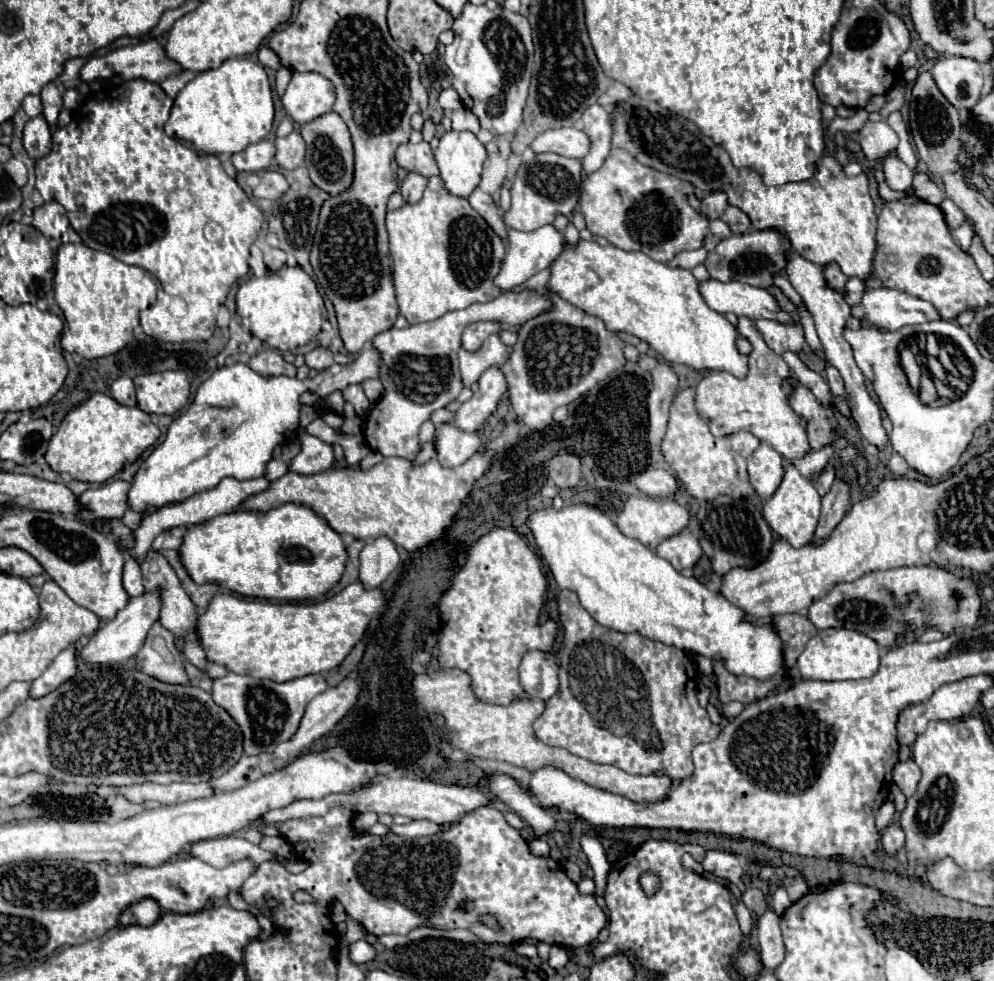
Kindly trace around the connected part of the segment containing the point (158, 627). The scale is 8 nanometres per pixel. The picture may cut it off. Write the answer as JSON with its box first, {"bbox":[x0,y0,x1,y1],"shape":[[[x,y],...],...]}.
{"bbox":[136,622,190,684],"shape":[[[156,622],[148,632],[148,638],[146,638],[142,650],[136,654],[138,670],[156,678],[156,680],[160,680],[160,682],[166,682],[166,684],[190,684],[182,662],[184,662],[184,658],[182,658],[178,646],[174,642],[174,634],[170,630],[166,630],[160,622]]]}

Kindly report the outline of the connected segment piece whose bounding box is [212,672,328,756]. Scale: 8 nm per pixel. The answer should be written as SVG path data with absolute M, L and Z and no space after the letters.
M228 672L224 678L216 678L214 684L212 684L212 698L214 702L224 708L232 718L234 722L240 726L242 730L242 736L244 736L244 754L248 756L258 756L262 752L274 752L278 744L290 740L298 726L300 726L300 720L304 716L304 710L308 706L308 702L316 696L316 694L322 694L324 690L328 688L326 680L322 678L322 674L310 674L310 676L302 676L302 678L296 678L296 680L290 680L290 682L272 682L272 680L260 680L260 678L252 678L252 676L240 676L240 674L234 674L234 672Z

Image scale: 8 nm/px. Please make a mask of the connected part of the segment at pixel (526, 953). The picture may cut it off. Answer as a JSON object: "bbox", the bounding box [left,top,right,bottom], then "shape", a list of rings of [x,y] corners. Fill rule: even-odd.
{"bbox":[512,942,538,959],"shape":[[[520,942],[512,945],[513,950],[520,956],[529,959],[538,957],[538,951],[535,945]]]}

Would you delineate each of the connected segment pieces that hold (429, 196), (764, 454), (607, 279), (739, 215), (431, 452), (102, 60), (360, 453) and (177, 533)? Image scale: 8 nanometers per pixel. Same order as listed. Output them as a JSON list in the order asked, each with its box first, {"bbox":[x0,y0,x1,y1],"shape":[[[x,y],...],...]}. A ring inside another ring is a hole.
[{"bbox":[386,176,506,324],"shape":[[[432,176],[420,202],[404,204],[398,210],[386,214],[386,228],[390,236],[390,256],[394,262],[394,288],[400,314],[410,324],[420,324],[436,320],[448,310],[460,310],[474,302],[490,302],[502,294],[494,284],[494,276],[500,272],[502,260],[506,256],[504,242],[494,234],[486,220],[470,206],[468,200],[460,200],[444,192],[440,176]]]},{"bbox":[748,442,784,500],"shape":[[[762,442],[754,450],[754,454],[748,456],[748,474],[750,474],[750,484],[754,492],[762,500],[768,500],[776,492],[784,476],[782,456],[770,444]]]},{"bbox":[548,240,748,378],"shape":[[[580,240],[576,248],[566,244],[564,252],[554,260],[548,286],[576,308],[590,316],[598,316],[608,330],[626,332],[648,342],[650,348],[670,364],[686,364],[694,370],[724,370],[738,378],[746,378],[748,374],[748,354],[742,354],[736,346],[738,330],[724,314],[718,314],[704,304],[698,292],[698,282],[690,270],[670,268],[662,262],[654,262],[642,252],[624,252],[612,244],[598,246],[596,242]]]},{"bbox":[722,206,750,234],"shape":[[[728,206],[724,216],[722,216],[722,220],[730,226],[730,230],[734,234],[744,234],[744,232],[750,230],[750,218],[736,206]]]},{"bbox":[412,438,436,466],"shape":[[[432,438],[430,442],[426,442],[426,444],[420,446],[420,450],[418,450],[418,454],[414,456],[412,464],[420,466],[420,464],[426,464],[428,460],[432,460],[432,458],[436,458],[436,440],[434,440],[434,438]]]},{"bbox":[80,40,180,84],"shape":[[[146,40],[146,42],[140,42],[136,46],[124,46],[124,48],[116,48],[104,56],[90,56],[86,60],[86,64],[80,68],[80,80],[90,84],[98,78],[108,79],[112,75],[118,75],[124,80],[134,80],[134,78],[144,78],[144,80],[150,80],[150,82],[164,82],[170,74],[176,74],[180,72],[180,66],[176,62],[172,62],[162,46],[156,42],[156,40]]]},{"bbox":[338,434,370,466],"shape":[[[358,434],[358,436],[340,436],[338,442],[344,448],[344,460],[348,462],[348,466],[360,464],[360,460],[370,452],[368,442],[364,440],[362,434]]]},{"bbox":[152,528,186,552],"shape":[[[174,528],[174,530],[166,530],[160,536],[156,536],[152,550],[160,552],[160,550],[168,550],[168,548],[178,548],[182,544],[182,536],[184,536],[186,528]]]}]

